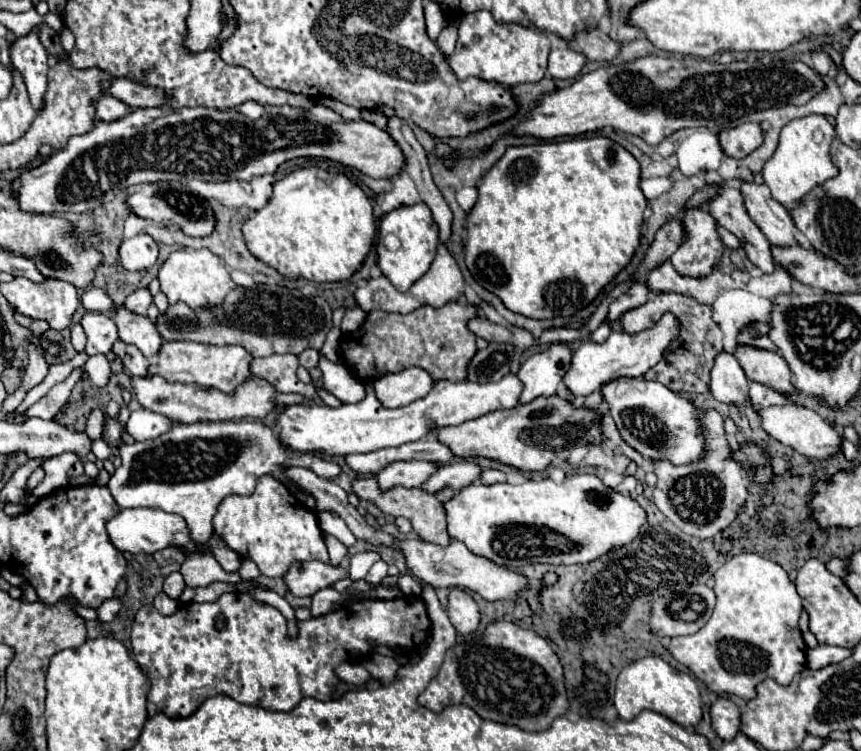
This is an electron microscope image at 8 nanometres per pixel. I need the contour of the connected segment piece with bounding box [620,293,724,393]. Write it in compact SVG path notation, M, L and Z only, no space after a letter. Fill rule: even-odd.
M658 293L658 295L654 295L654 299L648 299L644 305L626 311L620 321L624 325L624 331L638 333L638 331L652 327L662 317L664 311L672 311L674 315L678 315L678 321L686 327L686 331L680 331L680 337L674 343L670 343L670 347L666 349L660 363L654 365L644 377L650 381L658 381L676 393L680 393L680 391L688 391L688 393L708 391L710 367L714 365L714 357L722 351L722 339L724 339L722 329L712 319L710 305L698 303L696 299L690 299L680 293Z

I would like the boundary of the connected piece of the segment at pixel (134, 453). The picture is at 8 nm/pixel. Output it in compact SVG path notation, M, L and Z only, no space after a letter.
M222 421L222 423L192 423L192 425L176 425L172 427L168 433L150 439L150 441L136 441L132 445L122 445L120 447L120 457L122 457L122 465L114 469L114 473L110 475L108 481L108 489L116 501L116 505L120 509L126 507L140 507L140 505L148 505L148 507L158 507L166 513L176 513L180 515L190 531L190 539L194 541L194 549L186 549L186 547L178 547L184 555L186 561L180 567L180 573L186 581L188 587L208 587L214 581L222 581L228 583L228 573L220 567L220 563L216 561L216 557L210 553L210 539L212 539L212 517L216 513L218 503L230 495L230 493L240 493L240 495L250 495L254 491L254 483L258 479L258 475L274 475L276 479L280 479L282 483L286 483L290 487L290 491L298 491L296 487L292 487L284 475L282 469L290 467L290 465L300 465L306 467L310 471L314 471L320 477L336 477L340 473L340 467L334 465L332 461L320 459L320 457L312 457L308 453L292 453L290 449L286 449L284 445L278 443L278 439L274 437L274 433L258 423L258 421Z

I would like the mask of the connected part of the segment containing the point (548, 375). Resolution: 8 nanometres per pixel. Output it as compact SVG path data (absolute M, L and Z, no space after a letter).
M552 343L548 349L530 355L518 371L518 379L524 383L520 403L554 395L570 369L572 355L574 351L566 343Z

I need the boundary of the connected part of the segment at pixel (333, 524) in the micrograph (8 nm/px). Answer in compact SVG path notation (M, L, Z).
M322 511L322 513L318 513L318 521L320 521L320 527L324 533L338 537L346 547L356 545L356 537L352 535L352 531L348 529L348 525L342 519L334 519L334 515L324 515L324 511Z

